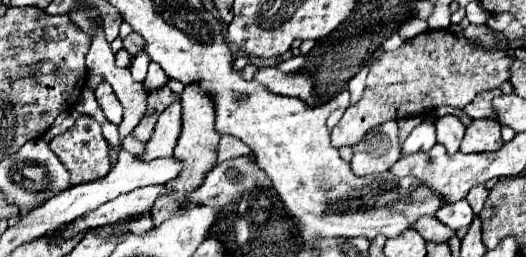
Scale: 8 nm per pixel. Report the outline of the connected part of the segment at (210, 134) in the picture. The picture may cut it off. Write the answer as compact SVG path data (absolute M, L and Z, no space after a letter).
M190 84L184 88L182 92L182 134L174 148L174 156L182 160L184 168L180 176L172 180L172 184L168 182L168 196L160 196L160 200L156 200L156 208L152 208L154 228L160 226L164 220L168 220L172 212L180 212L180 208L188 202L184 200L184 196L188 196L192 188L200 188L206 172L210 172L212 166L216 166L216 148L220 142L220 134L214 130L214 118L216 118L214 114L216 112L214 112L212 100L206 94L202 94L196 84Z

